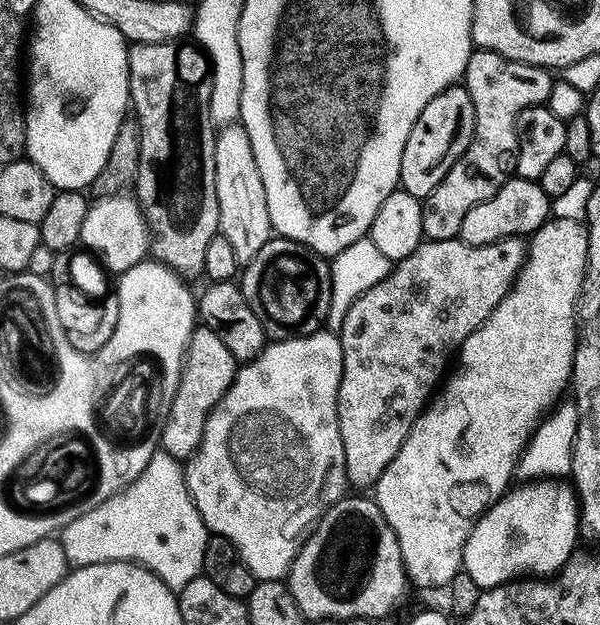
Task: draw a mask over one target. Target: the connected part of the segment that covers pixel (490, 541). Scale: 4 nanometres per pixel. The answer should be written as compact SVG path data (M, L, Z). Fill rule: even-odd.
M529 480L521 485L525 486L514 485L502 494L499 501L473 523L473 531L465 545L461 564L464 577L469 577L477 588L501 586L528 574L552 576L560 571L566 560L573 557L578 549L579 503L577 491L572 485L565 480Z

